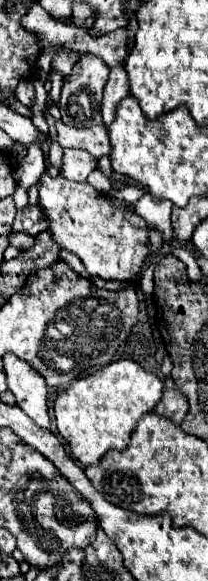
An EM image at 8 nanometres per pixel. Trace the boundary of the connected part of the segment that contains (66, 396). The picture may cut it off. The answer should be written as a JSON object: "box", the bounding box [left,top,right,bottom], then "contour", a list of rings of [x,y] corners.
{"box":[53,359,163,465],"contour":[[[131,359],[109,363],[57,395],[53,403],[57,433],[69,443],[73,457],[81,465],[95,465],[107,451],[123,451],[129,445],[135,423],[143,413],[155,409],[161,393],[163,381],[155,373],[147,373],[139,363]]]}

